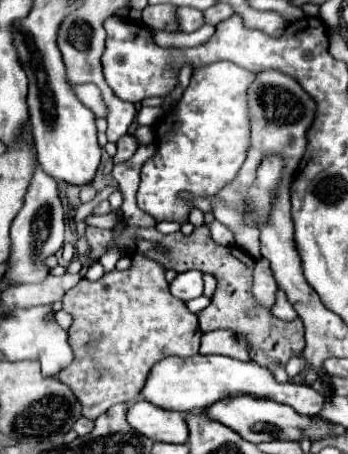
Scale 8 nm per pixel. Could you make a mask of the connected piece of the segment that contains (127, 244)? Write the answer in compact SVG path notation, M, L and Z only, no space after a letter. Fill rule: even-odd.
M206 224L198 226L190 236L184 236L182 232L162 234L156 228L134 228L134 226L124 226L118 234L114 234L112 230L86 226L84 236L90 246L88 260L92 260L92 262L96 262L102 254L106 254L106 250L114 244L122 256L128 256L128 254L132 254L134 242L154 240L154 242L162 244L168 252L150 250L150 252L146 252L146 256L156 260L158 264L162 264L166 270L202 270L202 272L214 274L218 280L218 288L212 296L212 304L198 314L200 330L210 332L210 330L218 330L218 328L228 328L228 330L236 330L236 334L244 334L250 342L250 360L256 360L260 366L274 370L278 364L284 366L290 360L290 356L296 356L304 350L304 326L302 326L300 318L296 318L292 322L284 322L284 320L272 316L270 310L266 310L254 298L254 294L252 294L252 270L256 264L254 258L248 256L238 246L216 244L212 240ZM288 336L292 336L290 346L288 346Z

